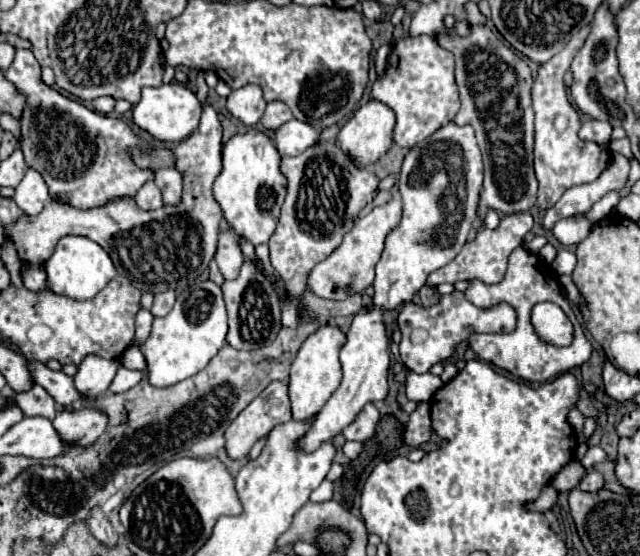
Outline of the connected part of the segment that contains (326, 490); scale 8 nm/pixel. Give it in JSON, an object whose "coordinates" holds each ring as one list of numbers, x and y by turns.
{"coordinates":[[325,479,325,481,311,493,309,501,311,501,311,503,321,503,321,501,329,501,331,497,333,497,333,483]]}

